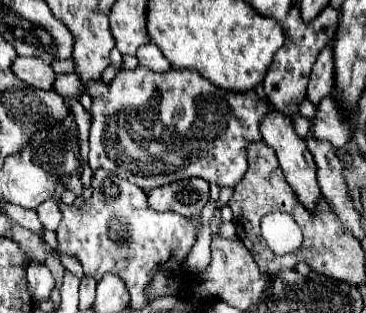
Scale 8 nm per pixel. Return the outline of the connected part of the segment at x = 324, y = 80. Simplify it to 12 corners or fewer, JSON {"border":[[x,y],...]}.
{"border":[[332,44],[318,54],[306,86],[314,106],[332,92]]}

